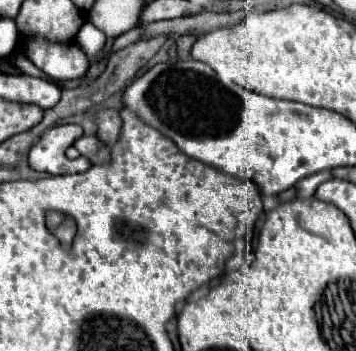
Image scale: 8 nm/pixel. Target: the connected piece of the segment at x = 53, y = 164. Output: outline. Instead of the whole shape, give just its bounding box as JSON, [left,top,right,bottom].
[29,124,91,175]

